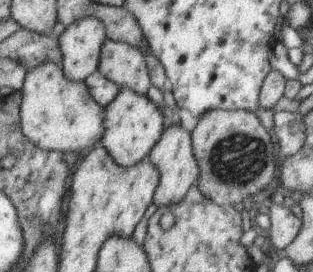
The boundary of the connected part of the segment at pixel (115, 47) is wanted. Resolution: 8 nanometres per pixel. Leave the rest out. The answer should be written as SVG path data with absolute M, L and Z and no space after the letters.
M107 39L99 71L123 88L136 91L136 94L146 94L152 85L146 61L138 48Z

